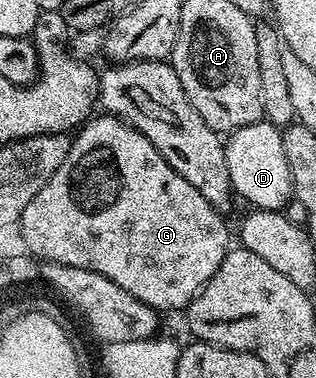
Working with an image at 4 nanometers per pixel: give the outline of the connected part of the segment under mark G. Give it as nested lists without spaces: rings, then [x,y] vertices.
[[[100,113],[75,132],[66,161],[62,161],[54,177],[38,189],[34,201],[26,205],[18,230],[29,247],[27,250],[37,260],[102,273],[102,277],[110,277],[114,285],[126,289],[126,293],[138,297],[138,301],[150,305],[157,313],[165,313],[183,312],[206,281],[218,273],[218,265],[222,265],[230,250],[224,219],[225,216],[215,211],[210,201],[175,171],[138,129],[114,115]]]

